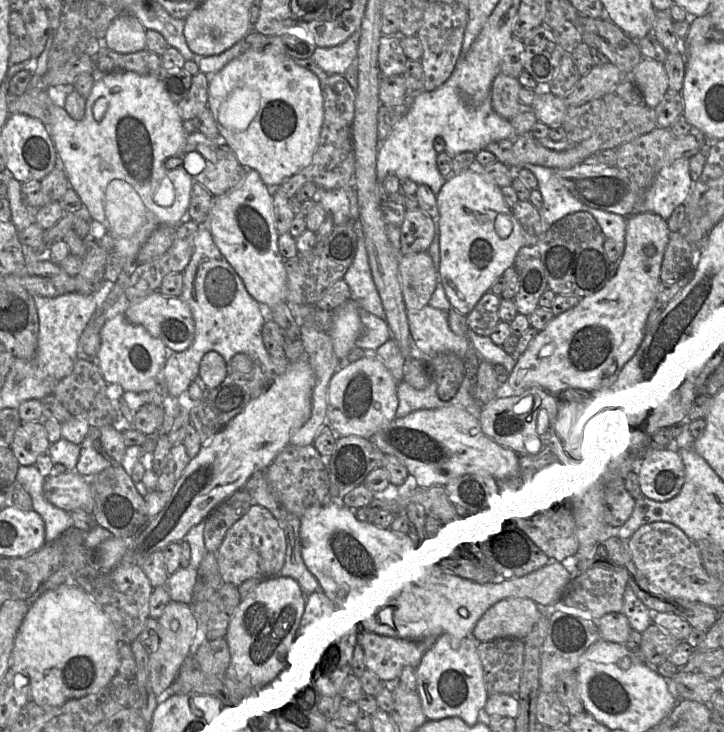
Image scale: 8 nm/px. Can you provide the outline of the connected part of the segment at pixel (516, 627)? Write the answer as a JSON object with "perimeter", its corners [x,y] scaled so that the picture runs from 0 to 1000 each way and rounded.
{"perimeter":[[[696,817],[664,842],[651,869],[663,877],[695,872],[724,874],[746,843],[746,829],[736,820]]]}

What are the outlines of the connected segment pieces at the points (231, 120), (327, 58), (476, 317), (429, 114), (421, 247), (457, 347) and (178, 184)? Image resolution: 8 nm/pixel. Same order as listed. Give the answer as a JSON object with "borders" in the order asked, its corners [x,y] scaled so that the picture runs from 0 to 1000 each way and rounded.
{"borders":[[[[351,68],[334,71],[287,108],[286,145],[304,184],[329,221],[354,232],[369,255],[385,255],[430,221],[446,169],[446,124],[431,97],[395,75],[365,74]]],[[[497,40],[490,42],[478,56],[459,64],[436,64],[427,78],[453,102],[474,102],[493,77]]],[[[677,398],[670,400],[655,422],[644,432],[648,448],[663,459],[677,459],[692,439],[688,422],[692,406]]],[[[628,93],[622,105],[604,122],[598,124],[581,124],[573,134],[565,152],[548,168],[543,171],[535,187],[525,195],[519,217],[519,240],[522,250],[528,251],[536,239],[547,240],[552,245],[566,245],[576,251],[587,251],[604,266],[613,253],[616,243],[612,242],[604,231],[604,209],[599,204],[599,191],[609,187],[613,191],[613,208],[628,214],[638,208],[657,209],[669,204],[675,195],[713,189],[711,176],[703,164],[691,160],[681,149],[678,133],[675,131],[660,145],[652,146],[645,143],[637,133],[633,117],[633,93]]],[[[580,284],[561,287],[552,307],[552,346],[590,343],[602,318],[602,302]]],[[[588,417],[581,423],[562,423],[566,456],[581,486],[623,481],[641,492],[646,467],[627,456],[619,443],[619,426]]],[[[169,97],[133,105],[119,135],[116,160],[99,163],[81,133],[73,139],[73,167],[68,180],[97,255],[110,269],[126,301],[148,313],[157,328],[157,343],[175,359],[185,361],[195,336],[215,313],[244,310],[254,302],[268,250],[267,240],[247,217],[256,206],[258,183],[244,141],[236,138],[218,104]]]]}

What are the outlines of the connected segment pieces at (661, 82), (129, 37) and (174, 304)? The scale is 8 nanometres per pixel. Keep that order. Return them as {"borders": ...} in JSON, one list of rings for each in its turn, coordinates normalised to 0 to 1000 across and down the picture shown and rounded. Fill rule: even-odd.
{"borders":[[[[887,81],[873,98],[873,109],[885,126],[890,138],[906,148],[923,124],[923,105],[913,85]]],[[[170,18],[148,40],[145,56],[149,67],[177,74],[202,66],[202,40],[181,18]]],[[[214,398],[196,410],[178,414],[171,430],[178,440],[199,447],[209,459],[222,464],[240,481],[257,478],[268,464],[268,436],[261,418],[250,406],[229,406]]]]}

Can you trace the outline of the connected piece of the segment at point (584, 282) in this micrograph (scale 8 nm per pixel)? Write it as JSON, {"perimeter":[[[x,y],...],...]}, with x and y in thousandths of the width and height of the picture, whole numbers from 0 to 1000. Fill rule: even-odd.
{"perimeter":[[[809,288],[786,292],[768,302],[746,324],[738,339],[753,369],[757,393],[768,403],[815,404],[830,396],[843,378],[843,357],[834,340],[836,324],[822,301]]]}

